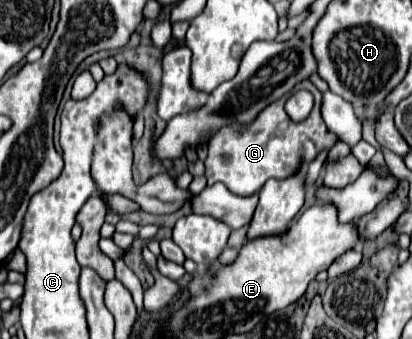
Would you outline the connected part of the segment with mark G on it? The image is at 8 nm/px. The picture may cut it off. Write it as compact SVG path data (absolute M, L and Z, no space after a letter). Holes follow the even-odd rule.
M304 80L302 84L298 84L298 88L294 88L294 92L288 92L286 96L282 96L282 100L276 100L274 104L270 104L270 108L264 108L262 110L262 116L258 116L258 120L254 120L254 124L250 126L250 128L246 128L246 132L242 132L242 136L238 136L238 132L230 132L230 128L222 128L222 132L218 132L218 136L214 136L214 140L210 140L210 144L208 144L208 158L206 158L206 178L208 178L208 184L212 186L212 184L216 184L216 182L222 182L232 194L236 194L236 196L252 196L252 194L256 194L262 186L264 186L264 182L266 180L270 180L270 178L276 178L276 180L284 180L284 178L290 178L290 176L294 176L304 164L310 164L322 150L330 150L336 142L338 142L338 136L336 134L332 134L328 128L326 128L326 124L324 124L324 120L322 120L322 114L320 114L320 106L322 106L322 94L318 92L318 88L310 82L310 80ZM298 90L308 90L308 92L312 92L314 94L314 108L312 108L312 114L304 120L304 122L292 122L290 118L288 118L288 114L286 114L286 110L284 110L284 104L286 104L286 100L294 94L294 92L298 92Z

